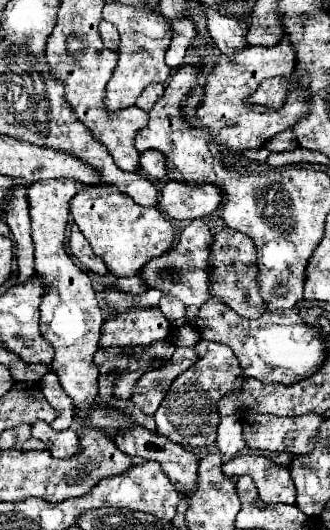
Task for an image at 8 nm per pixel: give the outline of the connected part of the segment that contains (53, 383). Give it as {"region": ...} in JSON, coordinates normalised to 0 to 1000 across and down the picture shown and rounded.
{"region":[[[142,704],[124,715],[124,738],[145,760],[179,777],[179,787],[155,798],[161,813],[197,813],[227,806],[221,798],[224,775],[215,751],[185,734],[167,704]]]}

